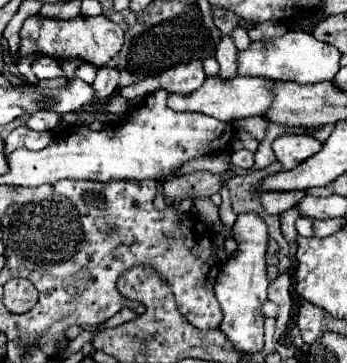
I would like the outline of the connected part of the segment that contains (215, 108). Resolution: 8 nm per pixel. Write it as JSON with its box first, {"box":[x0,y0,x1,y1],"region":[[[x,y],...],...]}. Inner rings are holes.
{"box":[169,75,275,121],"region":[[[219,75],[205,77],[203,87],[199,87],[195,93],[175,93],[169,97],[171,109],[191,109],[199,113],[207,113],[219,121],[239,121],[255,115],[265,115],[271,109],[271,103],[275,99],[275,83],[267,77],[245,77],[237,75],[233,79],[221,79]]]}

